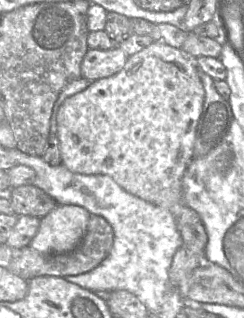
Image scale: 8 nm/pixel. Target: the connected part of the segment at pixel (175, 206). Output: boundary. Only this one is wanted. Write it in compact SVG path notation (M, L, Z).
M154 42L140 52L129 56L120 72L111 77L92 82L87 89L68 97L63 102L57 114L57 137L60 143L62 165L69 171L84 175L102 174L110 176L128 193L166 209L172 214L175 220L177 229L183 240L183 245L196 257L204 257L208 236L198 213L185 203L182 189L184 173L195 158L194 145L197 136L197 126L202 114L205 99L205 90L198 74L198 68L196 62L193 62L192 59L197 58L190 58L182 51L182 49L174 48L168 44L160 42Z

